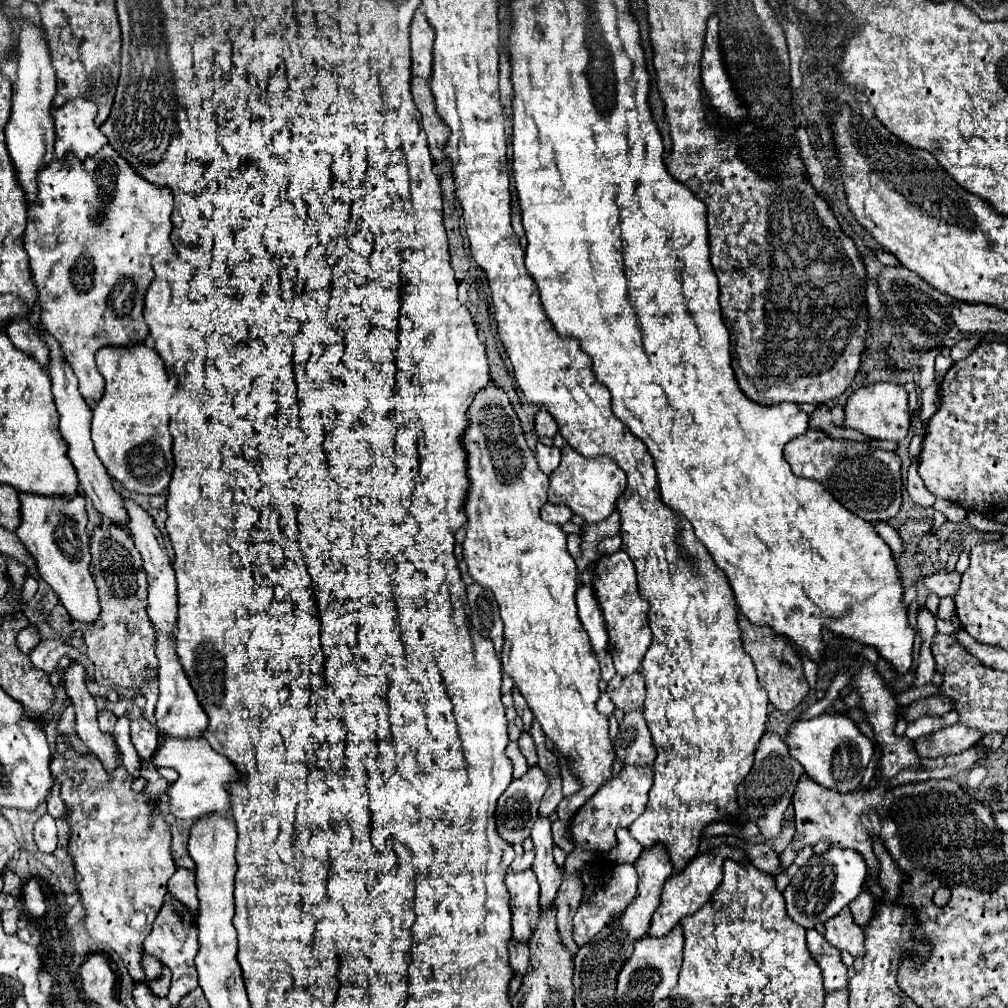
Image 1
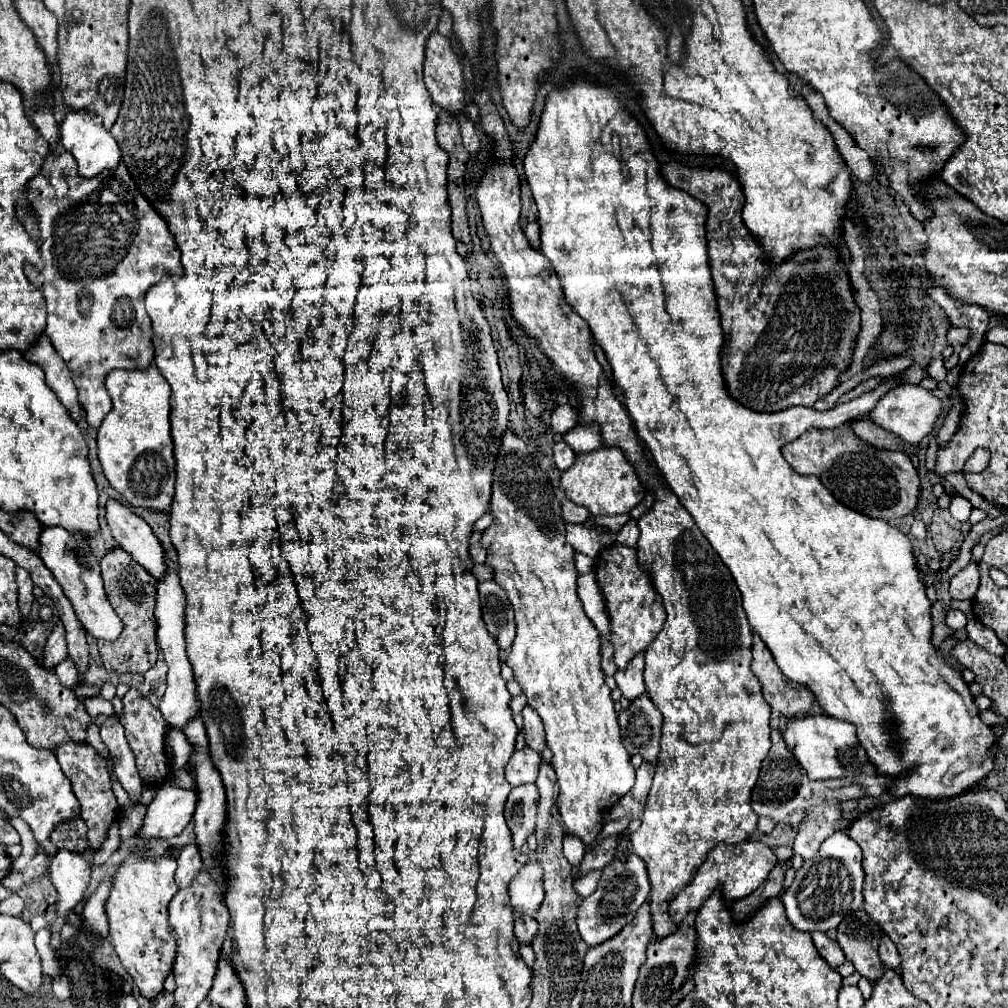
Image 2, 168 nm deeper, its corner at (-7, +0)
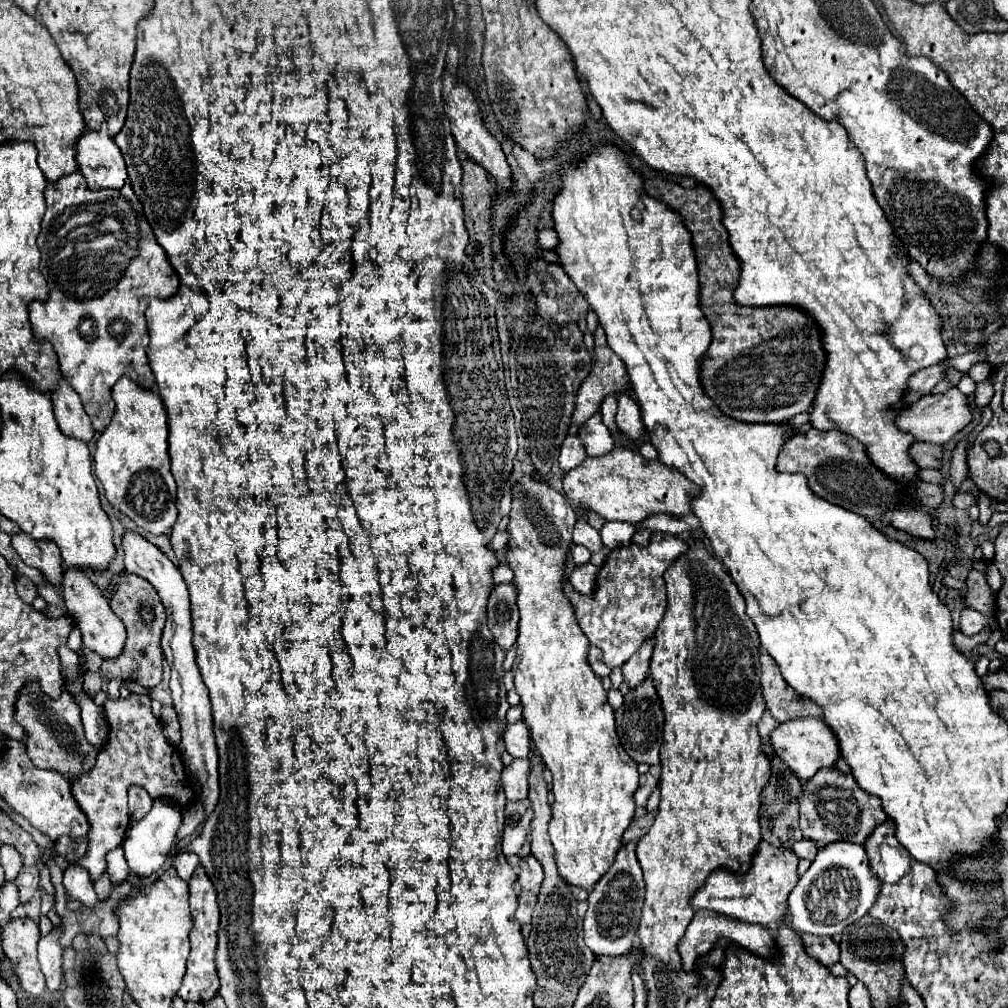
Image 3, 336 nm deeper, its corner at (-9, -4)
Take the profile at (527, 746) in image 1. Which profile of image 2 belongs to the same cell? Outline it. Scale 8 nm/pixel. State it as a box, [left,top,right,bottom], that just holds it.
[535,764,559,844]

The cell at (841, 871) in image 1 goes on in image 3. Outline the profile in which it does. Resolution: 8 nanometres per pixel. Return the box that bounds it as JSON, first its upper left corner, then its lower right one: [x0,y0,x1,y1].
[789,842,879,936]

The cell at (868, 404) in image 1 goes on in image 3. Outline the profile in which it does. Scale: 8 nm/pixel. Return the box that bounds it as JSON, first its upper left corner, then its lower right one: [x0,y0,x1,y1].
[895,388,971,446]

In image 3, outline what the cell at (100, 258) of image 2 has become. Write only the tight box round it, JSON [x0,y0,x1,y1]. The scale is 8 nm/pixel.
[29,172,179,434]

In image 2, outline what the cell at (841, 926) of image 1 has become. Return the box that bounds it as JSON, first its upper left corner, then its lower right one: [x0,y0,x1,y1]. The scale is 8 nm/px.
[837,908,885,984]

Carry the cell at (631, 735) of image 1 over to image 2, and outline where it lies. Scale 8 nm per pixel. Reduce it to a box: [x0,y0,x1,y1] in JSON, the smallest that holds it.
[619,694,663,764]

